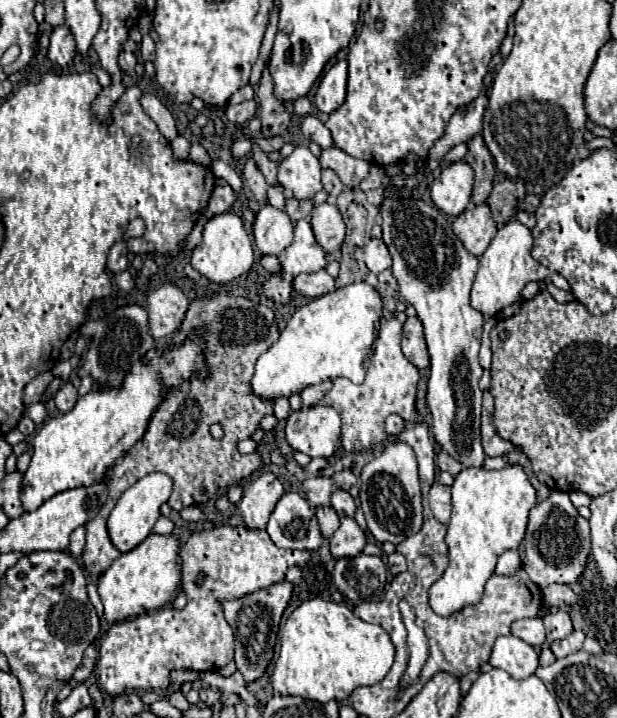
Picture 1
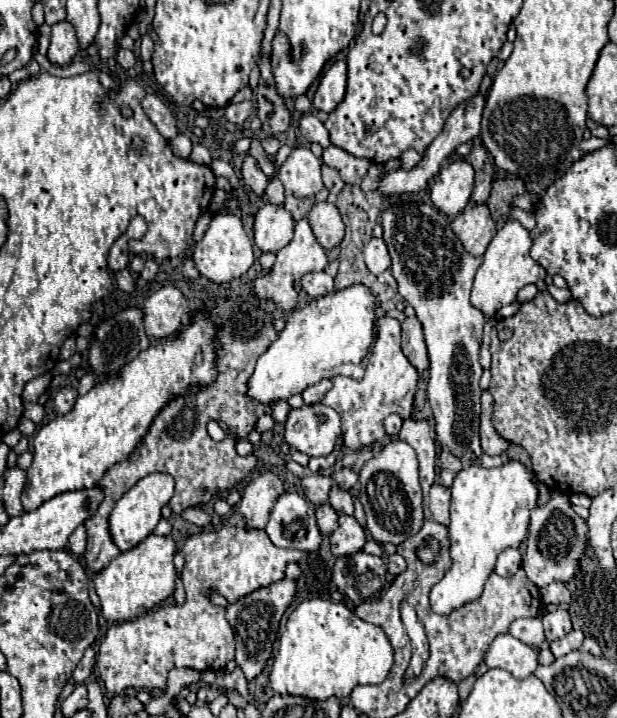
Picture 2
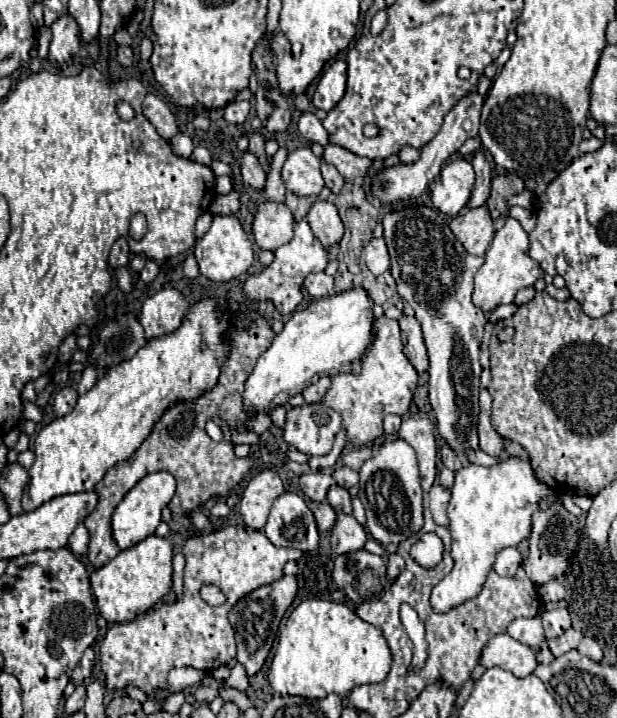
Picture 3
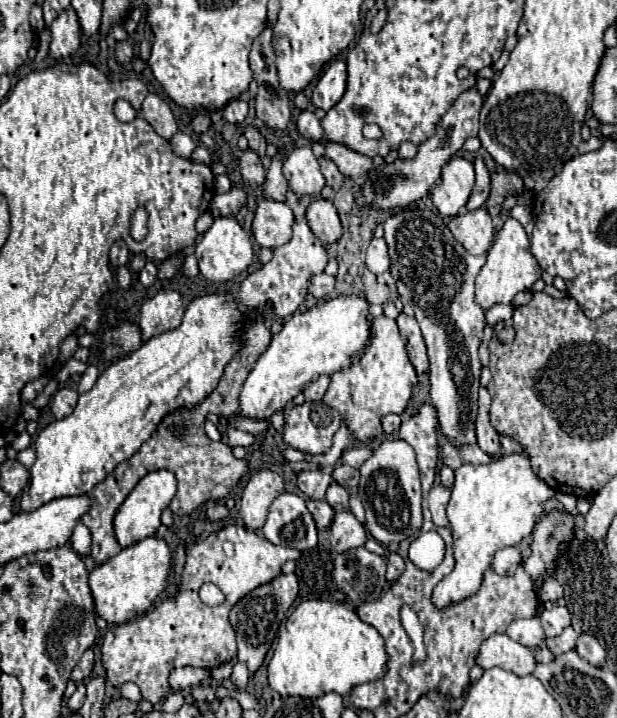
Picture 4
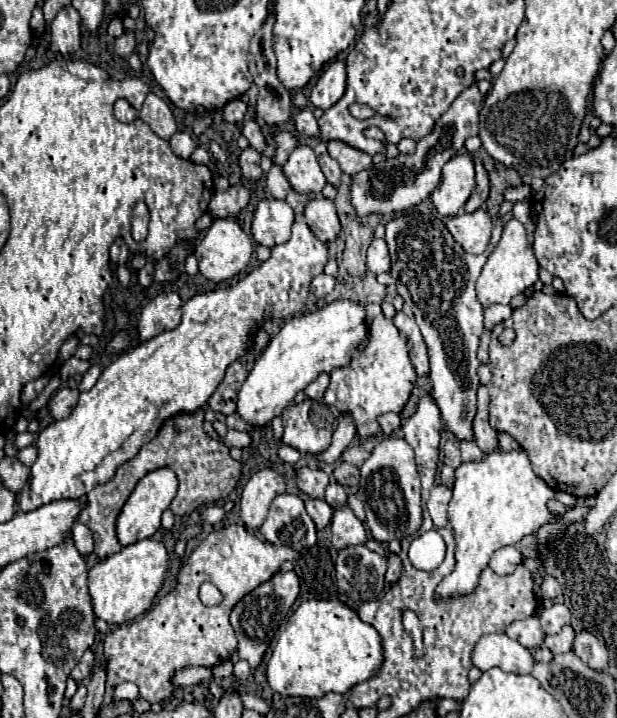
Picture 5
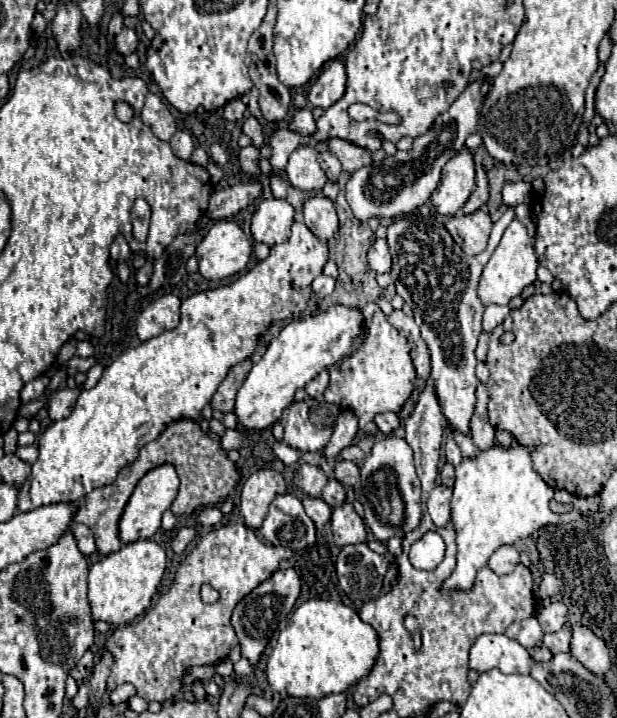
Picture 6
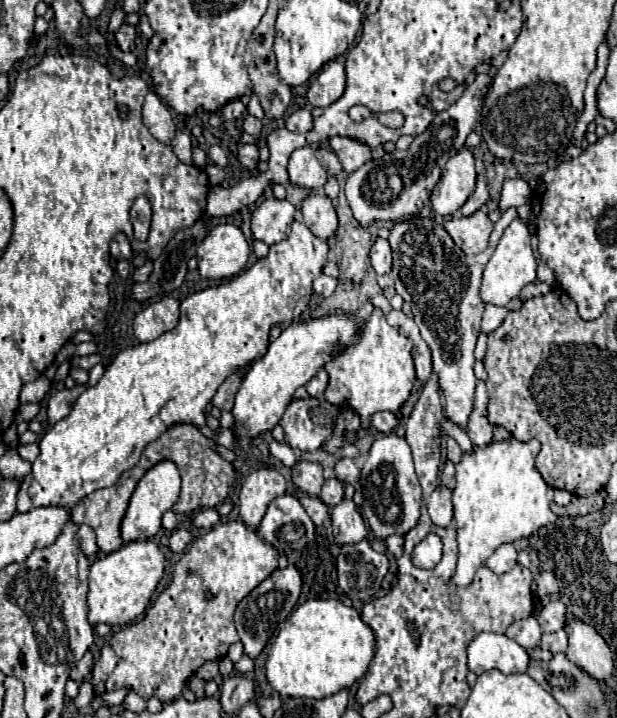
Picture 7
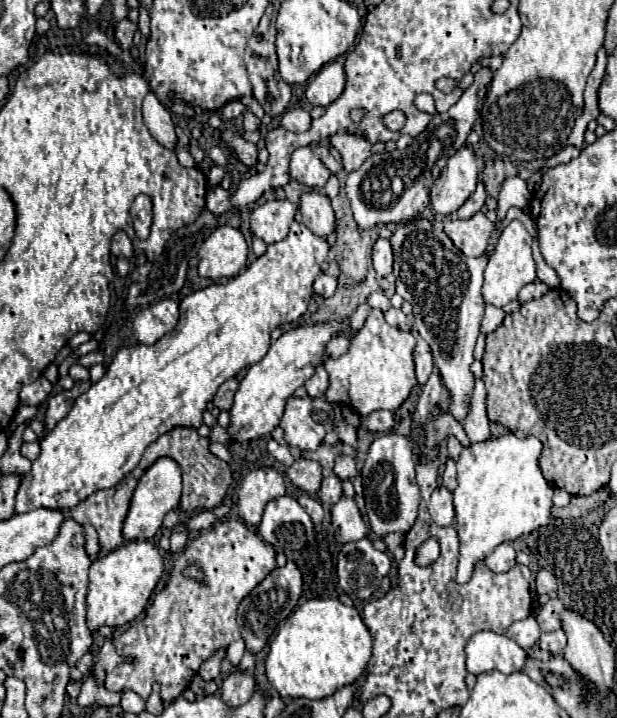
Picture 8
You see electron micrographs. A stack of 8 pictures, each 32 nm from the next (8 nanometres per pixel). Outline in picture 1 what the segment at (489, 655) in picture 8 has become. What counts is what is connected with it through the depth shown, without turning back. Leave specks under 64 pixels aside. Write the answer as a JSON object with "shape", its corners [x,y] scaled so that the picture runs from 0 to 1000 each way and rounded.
{"shape":[[[810,886],[797,903],[794,925],[820,933],[836,947],[856,944],[872,930],[872,908],[836,886]]]}

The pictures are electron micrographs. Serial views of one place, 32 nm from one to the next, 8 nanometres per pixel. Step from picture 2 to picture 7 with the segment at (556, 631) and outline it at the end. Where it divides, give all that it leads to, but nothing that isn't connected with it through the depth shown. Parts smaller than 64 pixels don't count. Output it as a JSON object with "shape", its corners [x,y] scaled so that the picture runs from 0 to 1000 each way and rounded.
{"shape":[[[895,836],[872,852],[869,861],[878,872],[878,880],[901,880],[917,869],[917,844],[908,836]]]}

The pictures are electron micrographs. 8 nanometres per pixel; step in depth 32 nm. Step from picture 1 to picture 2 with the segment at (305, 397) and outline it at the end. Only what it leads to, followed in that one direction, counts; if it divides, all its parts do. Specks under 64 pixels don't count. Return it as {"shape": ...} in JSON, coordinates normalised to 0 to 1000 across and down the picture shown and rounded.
{"shape":[[[522,529],[509,538],[499,538],[493,546],[489,546],[489,554],[493,554],[493,563],[502,565],[502,563],[512,563],[525,554],[525,549],[532,546],[532,540],[538,540],[538,532],[535,529]]]}

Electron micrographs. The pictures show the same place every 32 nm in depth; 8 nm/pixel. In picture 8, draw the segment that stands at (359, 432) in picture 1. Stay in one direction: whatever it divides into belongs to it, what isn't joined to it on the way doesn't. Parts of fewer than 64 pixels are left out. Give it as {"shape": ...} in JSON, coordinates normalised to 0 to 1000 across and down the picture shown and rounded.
{"shape":[[[603,432],[590,457],[577,462],[564,490],[525,504],[525,513],[535,521],[528,557],[538,563],[571,565],[583,579],[596,579],[606,571],[645,571],[674,535],[668,499],[671,482],[674,474],[665,462],[629,454],[619,443],[619,432]]]}

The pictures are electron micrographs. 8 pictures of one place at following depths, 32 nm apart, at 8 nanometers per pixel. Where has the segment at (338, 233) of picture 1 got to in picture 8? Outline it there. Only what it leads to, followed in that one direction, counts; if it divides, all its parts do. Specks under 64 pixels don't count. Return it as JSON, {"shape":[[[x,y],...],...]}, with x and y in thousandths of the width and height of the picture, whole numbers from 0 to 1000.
{"shape":[[[496,267],[486,276],[486,295],[489,295],[489,309],[512,329],[528,331],[545,320],[545,304],[532,273],[515,267]]]}

